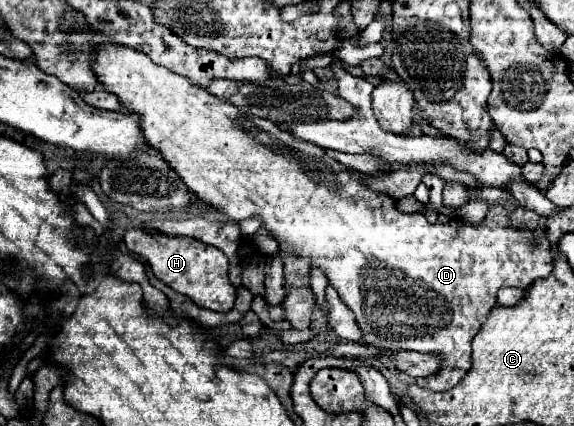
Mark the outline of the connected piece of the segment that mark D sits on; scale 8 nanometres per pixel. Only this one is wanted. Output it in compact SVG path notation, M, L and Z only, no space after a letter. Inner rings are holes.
M96 33L94 43L98 47L98 53L94 55L92 61L94 61L94 71L98 71L98 77L100 77L98 81L104 85L106 91L118 95L118 99L124 105L124 111L134 111L134 113L138 113L142 117L142 131L146 133L146 141L150 141L150 145L154 145L162 153L162 157L182 177L186 187L204 205L214 207L228 221L240 223L240 221L246 221L246 219L258 219L262 223L262 227L268 229L270 235L278 241L278 245L280 245L278 255L284 261L286 293L288 293L288 289L298 289L298 287L304 289L306 287L306 269L318 267L328 277L328 283L338 291L340 299L346 303L346 307L356 315L356 323L358 323L358 327L364 333L362 343L374 345L378 349L410 349L410 351L418 351L418 353L434 353L434 355L440 357L438 373L432 375L432 381L416 381L418 387L424 387L424 389L430 389L430 391L446 391L446 389L454 387L462 379L462 375L466 375L466 369L470 369L470 343L472 343L474 335L478 333L478 329L486 323L488 315L492 313L492 309L496 305L498 289L500 287L530 287L536 279L546 279L552 273L552 267L554 267L552 261L554 259L550 257L550 242L540 228L540 217L536 213L530 213L528 209L522 209L522 207L518 207L514 211L506 211L502 205L492 205L488 215L486 215L486 219L484 219L484 223L480 227L470 227L470 225L466 225L462 221L456 221L456 223L452 221L448 225L440 225L440 223L430 225L426 221L424 213L418 213L418 211L416 213L402 213L402 211L398 211L396 201L390 195L372 191L366 185L366 177L368 175L364 175L364 173L360 173L356 169L350 169L350 167L338 163L336 159L328 157L326 151L322 151L322 147L292 137L292 133L288 133L286 129L280 129L276 123L270 123L266 119L250 117L250 115L240 113L238 109L234 109L234 105L228 105L228 101L222 101L222 99L214 97L214 95L206 93L202 87L192 85L186 77L176 75L170 69L156 65L146 53L140 53L140 51L134 51L134 49L128 49L128 47L120 47L114 41L110 41L108 37L104 37L102 33ZM510 219L512 221L522 221L522 225L527 225L526 233L516 233L513 230L506 229L506 221L510 221ZM532 235L536 235L538 243L541 244L533 249L530 245L530 237Z

